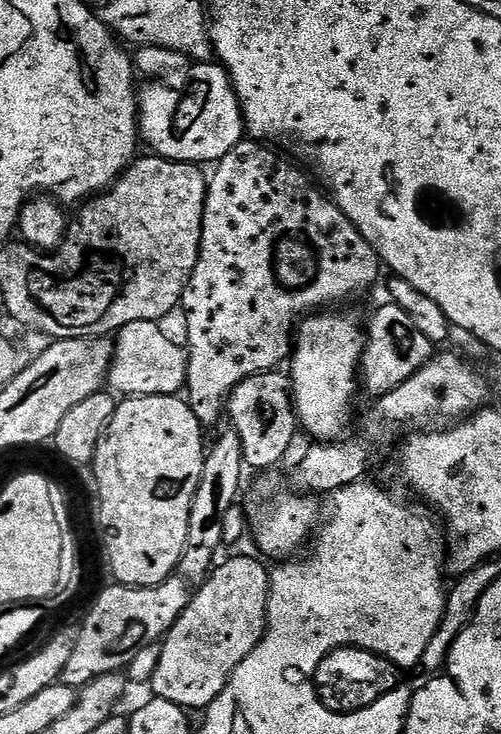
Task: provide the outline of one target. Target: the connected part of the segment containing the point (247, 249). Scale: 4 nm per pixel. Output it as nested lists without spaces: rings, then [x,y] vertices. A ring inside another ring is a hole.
[[[245,138],[240,141],[238,146],[234,146],[234,150],[230,150],[230,154],[226,154],[221,158],[220,161],[215,165],[214,171],[216,173],[211,173],[209,182],[208,182],[208,197],[204,203],[204,221],[202,222],[202,242],[200,243],[200,257],[198,262],[194,266],[194,274],[190,278],[188,283],[188,289],[184,291],[184,298],[182,301],[183,311],[188,311],[188,344],[186,343],[186,351],[188,353],[188,383],[186,385],[186,399],[190,410],[194,410],[194,414],[199,418],[201,425],[208,426],[208,424],[216,424],[226,412],[226,401],[229,396],[232,395],[233,389],[240,385],[243,380],[250,378],[251,376],[259,376],[262,372],[271,372],[273,370],[279,369],[281,367],[280,363],[287,361],[292,355],[292,349],[294,347],[294,333],[297,331],[298,325],[305,318],[313,315],[316,311],[325,309],[322,308],[325,304],[330,304],[338,300],[342,300],[354,292],[362,289],[368,289],[378,278],[379,272],[382,272],[382,261],[380,256],[374,250],[372,246],[366,241],[366,238],[363,238],[361,232],[354,226],[352,222],[344,214],[342,210],[337,207],[334,200],[331,197],[328,197],[319,187],[318,189],[314,188],[313,184],[291,164],[293,161],[291,159],[285,158],[279,151],[273,150],[267,143],[257,142],[251,138]]]

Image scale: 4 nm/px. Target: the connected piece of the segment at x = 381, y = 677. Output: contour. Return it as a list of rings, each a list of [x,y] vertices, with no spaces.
[[[354,644],[334,646],[330,654],[326,654],[318,662],[310,678],[317,701],[332,714],[343,716],[358,714],[366,706],[388,699],[397,683],[396,675],[398,669],[393,657],[382,655],[375,649],[368,649],[367,645]]]

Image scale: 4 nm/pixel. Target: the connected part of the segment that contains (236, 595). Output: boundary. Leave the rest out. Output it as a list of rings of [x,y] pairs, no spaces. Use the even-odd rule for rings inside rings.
[[[236,556],[233,560],[217,563],[209,577],[195,589],[186,610],[162,641],[162,658],[150,682],[151,695],[157,700],[174,702],[179,708],[202,707],[205,710],[222,694],[228,679],[237,666],[259,646],[268,625],[268,595],[270,572],[252,556]]]

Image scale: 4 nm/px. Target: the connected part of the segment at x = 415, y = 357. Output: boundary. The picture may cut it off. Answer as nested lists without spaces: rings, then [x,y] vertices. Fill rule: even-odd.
[[[395,302],[382,305],[373,314],[372,321],[366,324],[364,358],[359,374],[363,391],[365,388],[372,395],[372,398],[379,398],[385,396],[387,392],[393,392],[395,388],[402,386],[402,382],[411,378],[415,372],[422,370],[422,366],[426,366],[433,355],[434,346],[430,342],[430,338],[426,338],[426,334],[422,334],[422,330],[418,330],[414,318],[410,318],[410,314],[406,314],[406,310],[402,310],[402,306],[398,306]]]

